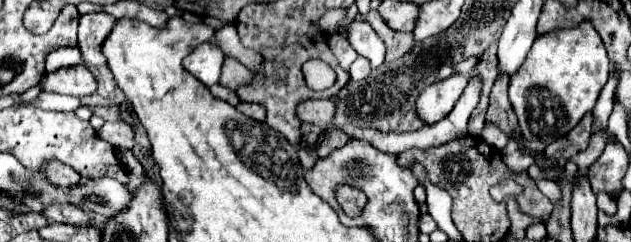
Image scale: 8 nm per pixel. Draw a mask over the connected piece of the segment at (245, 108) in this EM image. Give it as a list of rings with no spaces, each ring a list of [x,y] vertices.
[[[239,102],[239,104],[237,104],[237,110],[243,112],[245,116],[253,118],[253,120],[259,120],[259,122],[265,120],[265,108],[259,106],[259,104],[245,104],[245,102]]]

